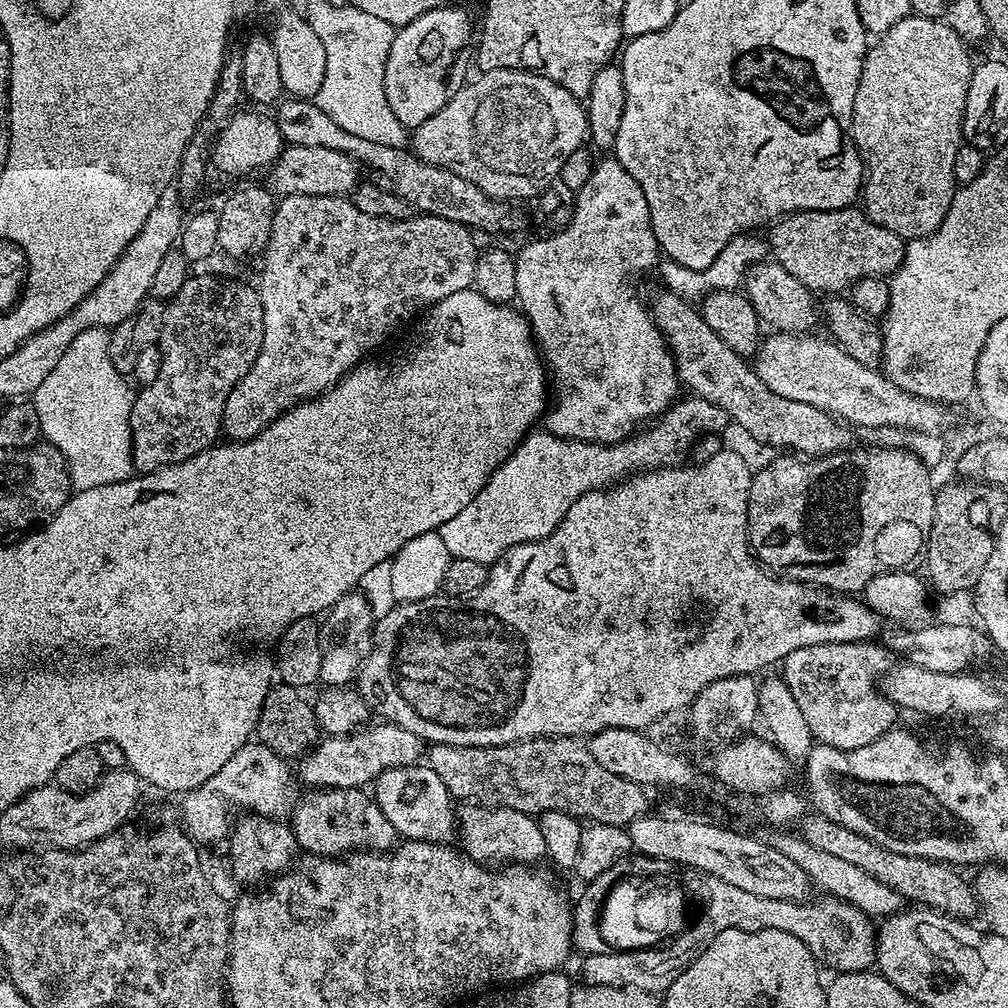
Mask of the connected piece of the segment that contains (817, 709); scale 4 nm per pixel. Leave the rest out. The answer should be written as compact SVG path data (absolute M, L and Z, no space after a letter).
M861 642L859 644L815 644L814 646L802 646L790 654L782 661L782 675L790 694L794 694L794 702L798 704L798 710L802 710L802 718L806 718L806 726L810 726L813 737L821 744L828 744L832 748L837 748L845 752L846 750L858 750L862 746L870 746L879 736L884 736L893 727L896 720L898 708L887 699L880 691L877 680L884 675L886 671L894 664L893 653L889 652L887 647L881 646L876 642Z

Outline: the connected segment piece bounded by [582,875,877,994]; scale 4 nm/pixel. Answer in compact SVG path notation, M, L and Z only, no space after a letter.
M701 875L700 879L700 892L704 895L704 909L700 912L700 917L696 921L689 923L687 927L680 932L679 935L674 935L667 942L661 943L657 947L640 948L632 951L613 951L609 950L604 953L594 953L592 955L585 955L584 961L584 980L589 984L601 984L602 986L614 986L615 988L637 988L643 992L651 992L653 994L663 994L668 991L668 987L674 982L674 978L684 968L690 967L695 960L697 960L702 953L706 950L706 946L710 946L710 942L718 934L722 934L722 930L730 930L731 928L741 928L747 932L753 931L758 928L773 928L774 930L786 930L786 934L794 934L794 938L798 938L806 947L810 950L810 954L815 960L817 960L825 969L833 968L833 973L839 974L841 972L862 972L871 969L876 963L876 933L877 929L874 927L873 921L869 915L864 913L862 909L856 908L852 904L848 904L844 900L840 900L838 897L832 895L821 895L821 900L812 900L813 898L805 899L803 902L799 900L783 900L782 898L762 898L762 894L750 894L746 890L741 890L739 886L730 886L730 882L722 882L722 878L714 878L713 876Z

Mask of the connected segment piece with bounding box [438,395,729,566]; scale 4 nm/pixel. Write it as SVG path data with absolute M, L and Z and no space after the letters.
M689 395L687 399L677 399L667 412L648 426L653 428L645 427L610 444L568 440L547 430L529 432L497 466L470 505L438 529L447 552L453 558L470 558L491 566L514 546L545 540L582 494L607 489L637 470L683 465L702 436L720 434L729 423L727 414L718 406L700 396Z

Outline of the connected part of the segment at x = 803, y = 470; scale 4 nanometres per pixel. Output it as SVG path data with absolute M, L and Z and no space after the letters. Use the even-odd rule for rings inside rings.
M868 448L865 452L845 450L835 452L829 456L815 458L797 458L792 454L778 454L765 469L754 472L748 499L748 542L757 560L769 570L776 568L789 568L795 579L805 583L814 584L821 588L829 588L832 592L845 594L863 593L864 587L870 583L873 576L885 570L904 570L916 555L925 551L930 526L934 522L934 506L936 505L937 489L932 488L932 476L928 473L929 465L923 459L902 448Z

